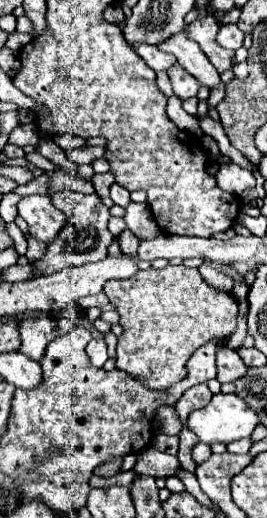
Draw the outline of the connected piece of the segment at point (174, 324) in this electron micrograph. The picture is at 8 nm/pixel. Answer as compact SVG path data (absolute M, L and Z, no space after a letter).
M167 265L165 269L149 267L129 279L107 281L103 291L121 315L119 325L123 327L115 365L147 389L163 391L179 383L187 375L187 359L201 345L213 337L229 337L235 331L235 297L209 287L197 269L185 265Z

